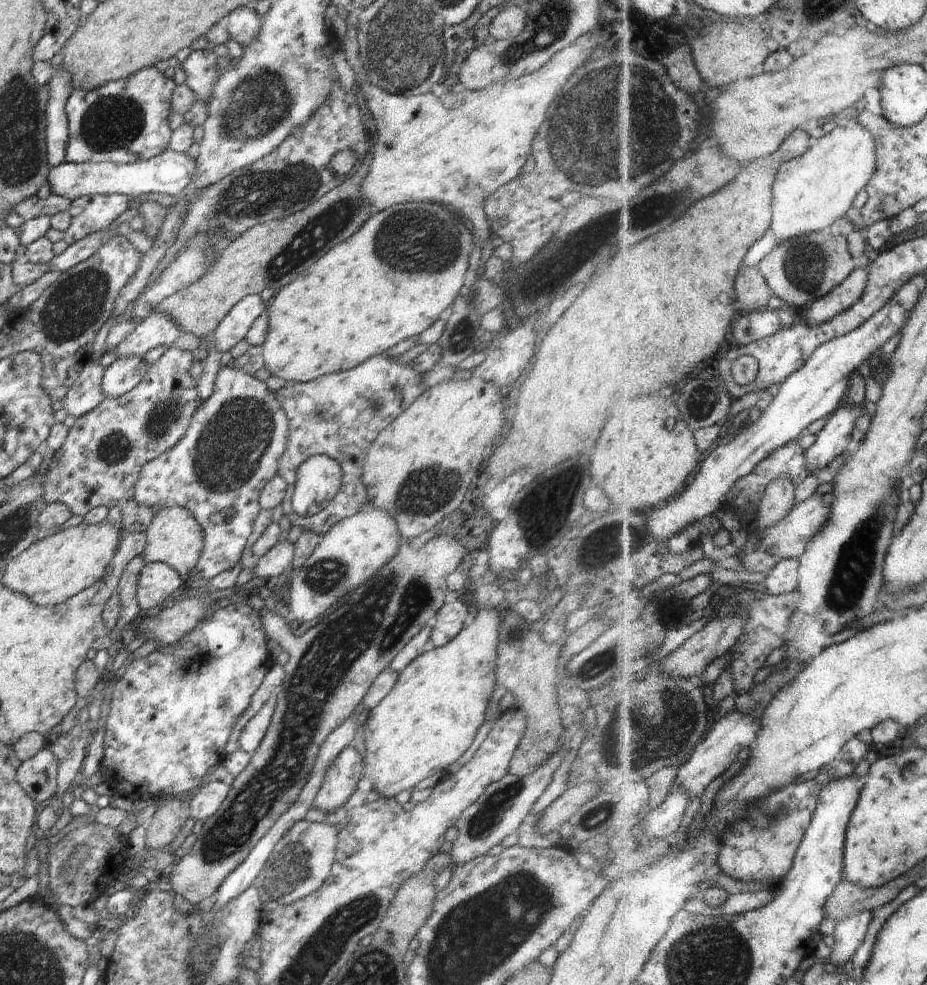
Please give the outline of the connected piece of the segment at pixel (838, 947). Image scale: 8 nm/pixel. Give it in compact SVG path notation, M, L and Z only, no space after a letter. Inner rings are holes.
M866 911L839 920L834 933L836 943L833 946L833 953L829 960L834 966L843 967L846 962L850 962L856 956L856 952L864 946L874 920L876 920L874 911Z

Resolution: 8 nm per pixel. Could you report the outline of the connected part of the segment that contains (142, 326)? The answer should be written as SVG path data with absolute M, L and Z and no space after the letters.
M152 313L143 321L137 322L137 327L114 348L117 358L123 356L144 357L148 350L157 346L172 346L182 330L167 314Z

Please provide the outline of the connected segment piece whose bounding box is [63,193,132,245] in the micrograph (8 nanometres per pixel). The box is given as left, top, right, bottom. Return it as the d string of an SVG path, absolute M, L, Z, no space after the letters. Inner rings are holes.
M118 193L80 197L73 200L68 210L71 223L65 230L63 240L71 245L89 234L101 231L112 221L116 221L116 218L130 206L132 206L131 198Z

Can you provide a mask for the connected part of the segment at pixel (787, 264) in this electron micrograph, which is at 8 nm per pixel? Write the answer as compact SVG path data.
M830 229L786 239L759 264L776 296L799 310L828 296L857 268L846 235L835 235Z

